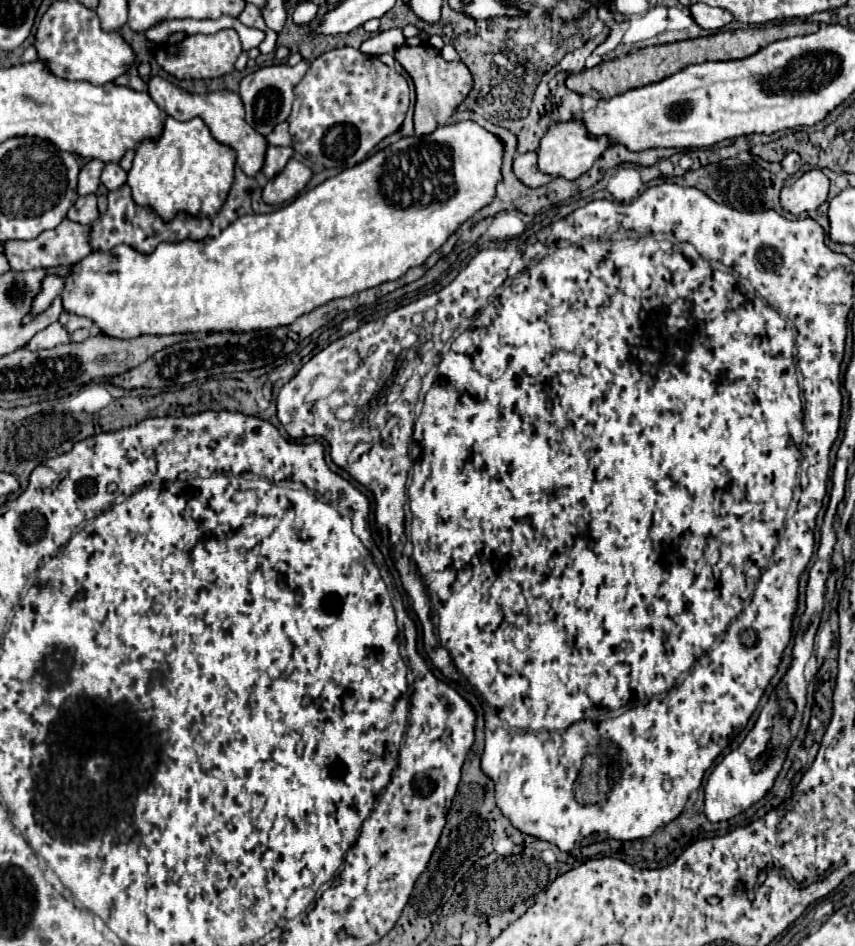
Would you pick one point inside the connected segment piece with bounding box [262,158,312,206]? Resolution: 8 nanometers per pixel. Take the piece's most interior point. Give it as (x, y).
(292, 180)

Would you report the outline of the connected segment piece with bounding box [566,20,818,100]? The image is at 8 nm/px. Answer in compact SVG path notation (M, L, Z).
M780 22L780 24L768 24L768 26L760 26L760 28L748 28L748 30L724 30L724 32L716 32L712 36L706 38L694 38L694 40L682 40L682 42L672 42L672 44L662 44L662 46L648 46L642 48L638 52L626 54L624 58L614 58L608 62L602 62L594 68L586 68L582 72L570 74L566 78L566 86L578 94L586 94L592 96L594 100L608 100L614 98L618 94L624 94L626 90L632 88L640 88L646 84L654 84L660 82L672 74L676 74L678 70L686 68L688 64L702 64L708 60L736 60L736 58L746 58L756 54L760 48L782 40L782 38L790 38L790 36L798 36L798 34L810 34L816 32L818 24L816 22Z

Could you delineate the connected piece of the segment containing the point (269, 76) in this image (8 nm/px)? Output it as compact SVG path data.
M302 60L296 66L288 66L288 64L264 66L264 68L252 72L252 74L244 76L242 82L240 82L240 98L246 106L246 122L264 136L270 134L276 124L284 122L290 116L290 110L292 110L292 100L294 100L292 90L302 80L308 66L310 66L310 62Z

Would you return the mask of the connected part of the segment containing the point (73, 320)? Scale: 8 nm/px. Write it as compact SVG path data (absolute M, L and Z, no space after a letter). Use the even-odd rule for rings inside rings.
M62 312L60 314L60 322L62 326L68 330L68 332L74 332L78 328L90 328L94 322L90 318L80 318L76 314L68 314L68 312Z

